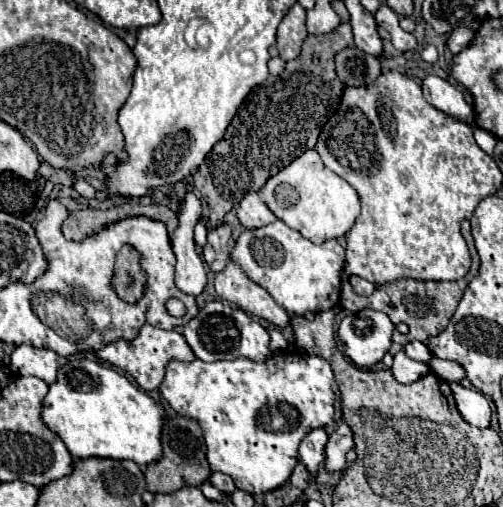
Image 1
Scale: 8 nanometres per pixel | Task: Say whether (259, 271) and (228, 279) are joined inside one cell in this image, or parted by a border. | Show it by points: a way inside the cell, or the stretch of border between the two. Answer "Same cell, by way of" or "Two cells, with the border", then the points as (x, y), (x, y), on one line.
Two cells, with the border (230, 259), (240, 264), (241, 268), (248, 274), (248, 277), (253, 282), (259, 284), (259, 286), (262, 286), (269, 293), (269, 296), (290, 315)

